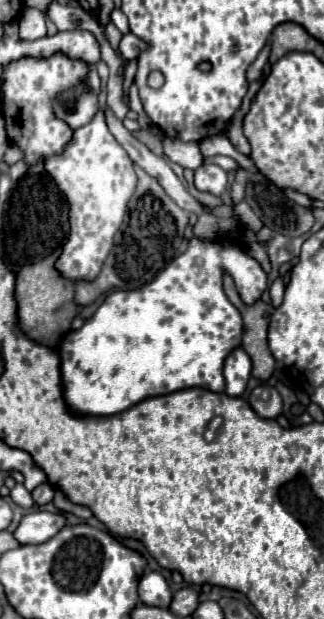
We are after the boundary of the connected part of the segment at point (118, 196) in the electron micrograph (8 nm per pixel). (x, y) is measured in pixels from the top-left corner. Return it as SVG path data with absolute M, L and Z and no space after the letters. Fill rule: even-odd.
M99 60L95 66L102 82L98 96L99 110L95 120L75 130L73 142L65 148L63 154L45 160L45 170L63 190L71 206L69 212L71 232L63 246L61 258L55 264L57 270L71 280L93 280L99 274L103 260L107 258L113 246L113 236L121 226L121 220L127 212L127 202L135 192L135 182L137 182L129 154L111 136L105 121L103 112L106 108L108 67L103 60Z

